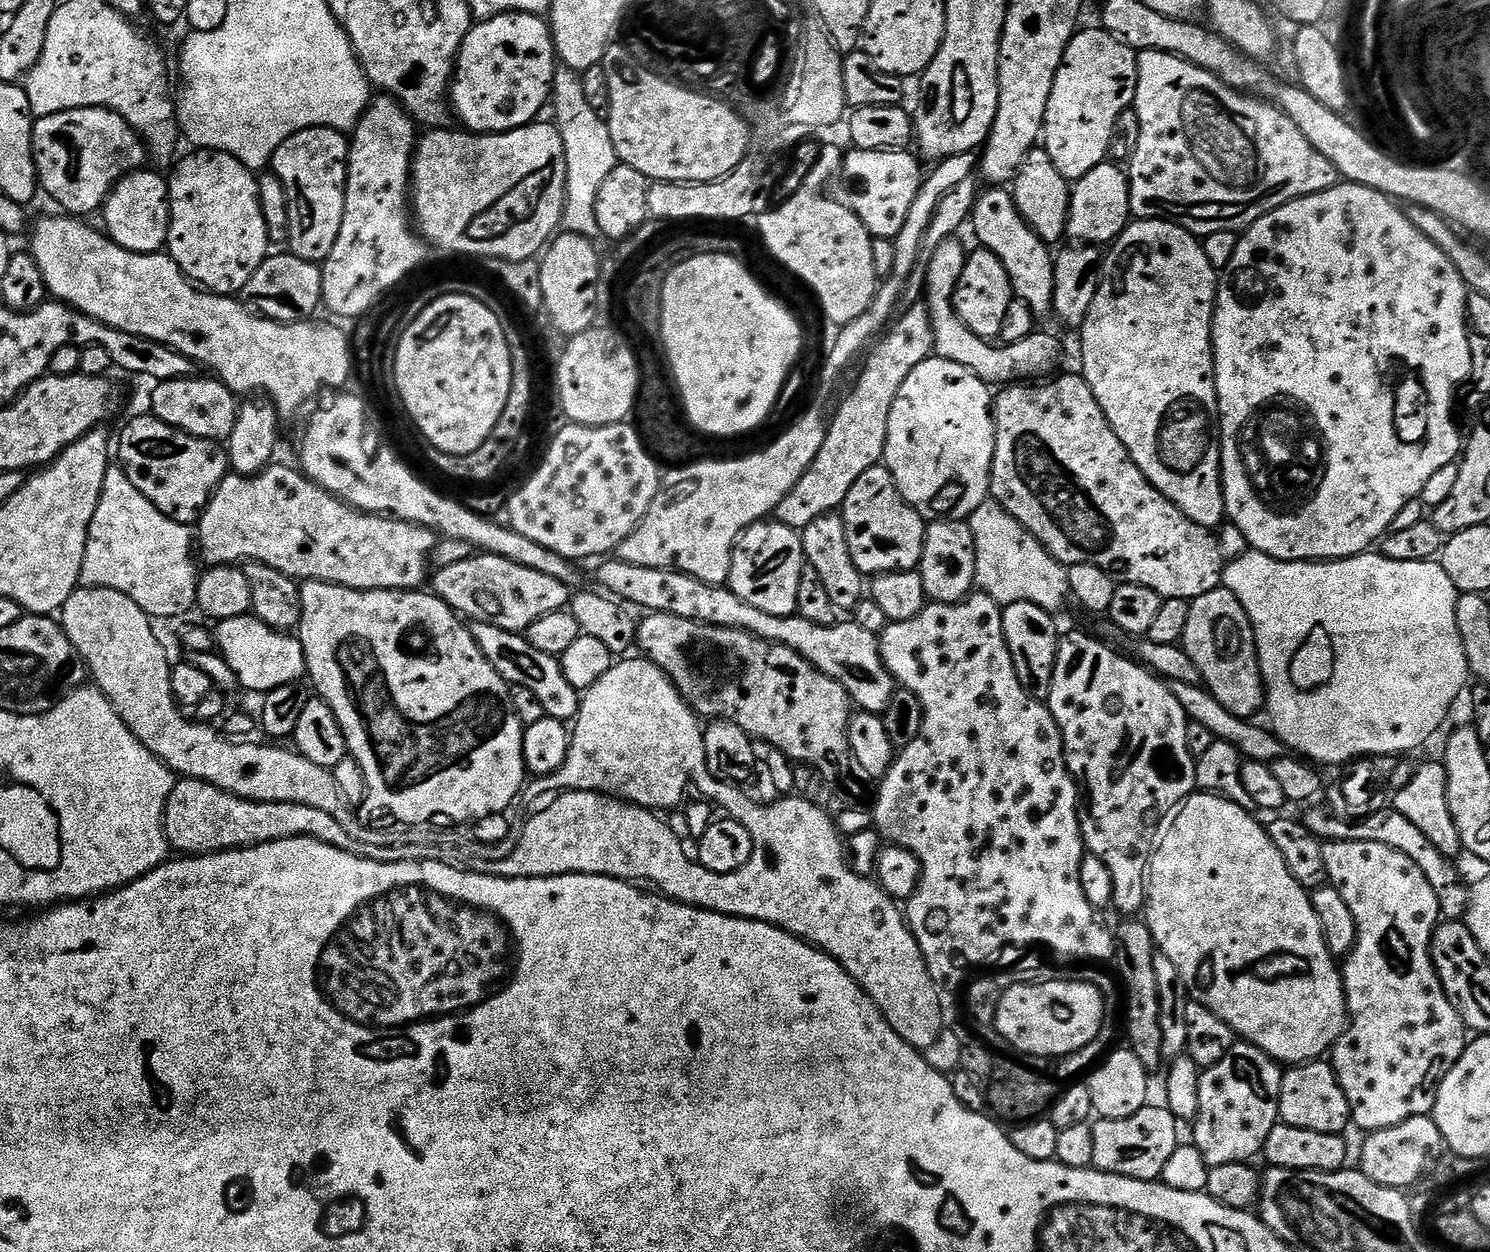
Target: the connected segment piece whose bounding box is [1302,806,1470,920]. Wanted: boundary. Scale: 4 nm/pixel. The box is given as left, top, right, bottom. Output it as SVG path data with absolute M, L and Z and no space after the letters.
M1380 806L1375 812L1359 818L1341 818L1329 811L1327 807L1324 807L1325 809L1311 808L1309 807L1307 809L1309 812L1302 816L1302 823L1315 836L1320 837L1321 841L1382 842L1386 846L1406 854L1406 858L1410 858L1410 862L1414 862L1418 866L1418 870L1422 870L1426 882L1430 882L1430 887L1434 889L1441 917L1444 920L1460 920L1465 915L1470 888L1467 883L1464 885L1464 880L1460 877L1459 870L1456 869L1457 861L1442 855L1439 850L1435 849L1434 844L1426 838L1426 834L1422 834L1422 830L1418 830L1418 826L1414 826L1414 822L1410 822L1410 818L1406 818L1406 814L1399 812L1396 807Z

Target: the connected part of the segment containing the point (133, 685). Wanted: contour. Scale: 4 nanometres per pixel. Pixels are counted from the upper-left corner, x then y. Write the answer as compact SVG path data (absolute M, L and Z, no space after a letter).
M80 586L74 594L70 594L70 598L60 609L58 619L64 626L64 633L76 648L77 657L86 665L91 679L92 676L96 679L93 680L95 687L111 702L122 722L126 722L130 734L134 734L134 738L138 738L138 742L142 742L142 746L146 746L150 754L154 754L165 766L171 768L177 777L210 782L218 786L218 790L254 802L298 802L302 806L314 806L325 814L330 814L330 818L342 822L342 826L346 826L346 834L354 834L354 838L362 842L377 843L375 830L367 828L356 817L357 809L342 794L332 769L317 766L315 762L310 762L310 758L301 756L291 747L277 746L272 742L237 742L221 734L211 723L199 723L195 719L187 720L184 717L187 715L176 703L174 690L170 686L173 661L168 660L163 642L152 629L153 621L142 610L142 606L138 606L138 602L126 598L126 594L118 590Z

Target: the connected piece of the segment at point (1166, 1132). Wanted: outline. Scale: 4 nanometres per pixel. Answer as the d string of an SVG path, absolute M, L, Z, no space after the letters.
M1145 1106L1138 1114L1130 1118L1113 1120L1097 1119L1092 1124L1094 1134L1094 1158L1092 1167L1098 1172L1109 1172L1135 1180L1160 1180L1162 1170L1166 1170L1166 1161L1174 1154L1176 1145L1181 1143L1182 1136L1174 1114L1166 1106L1152 1108Z

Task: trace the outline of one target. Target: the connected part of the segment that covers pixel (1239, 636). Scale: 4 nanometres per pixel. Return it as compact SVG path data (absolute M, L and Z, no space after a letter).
M1223 586L1202 594L1190 603L1190 619L1182 641L1184 652L1198 666L1200 679L1209 692L1230 714L1245 718L1265 707L1264 679L1260 677L1260 663L1256 657L1256 639L1250 618L1242 610L1242 602Z

